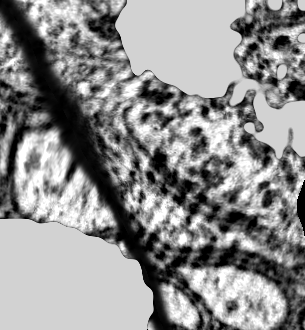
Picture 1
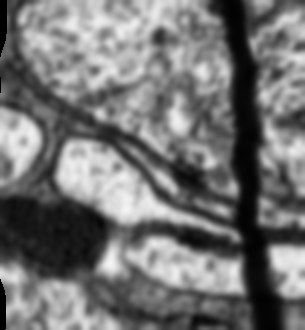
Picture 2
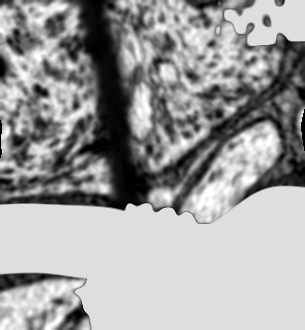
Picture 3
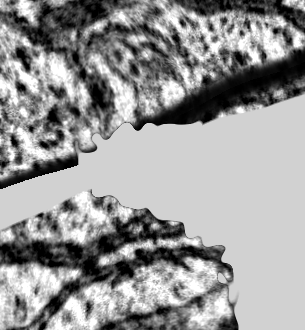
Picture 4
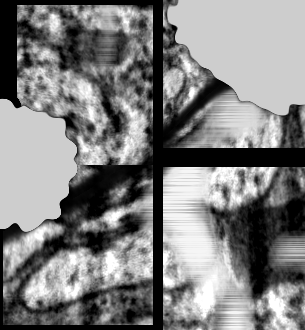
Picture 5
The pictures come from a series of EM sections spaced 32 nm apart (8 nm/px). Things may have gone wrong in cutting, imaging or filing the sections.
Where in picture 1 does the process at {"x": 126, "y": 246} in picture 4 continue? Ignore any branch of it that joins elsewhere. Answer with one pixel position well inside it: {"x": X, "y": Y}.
{"x": 45, "y": 187}

